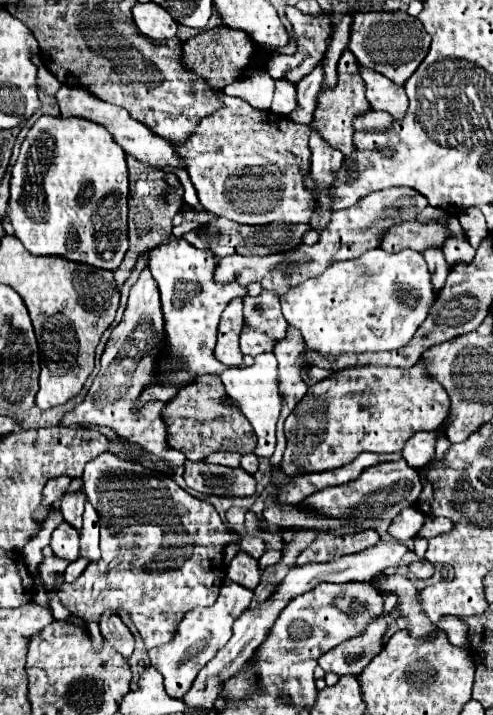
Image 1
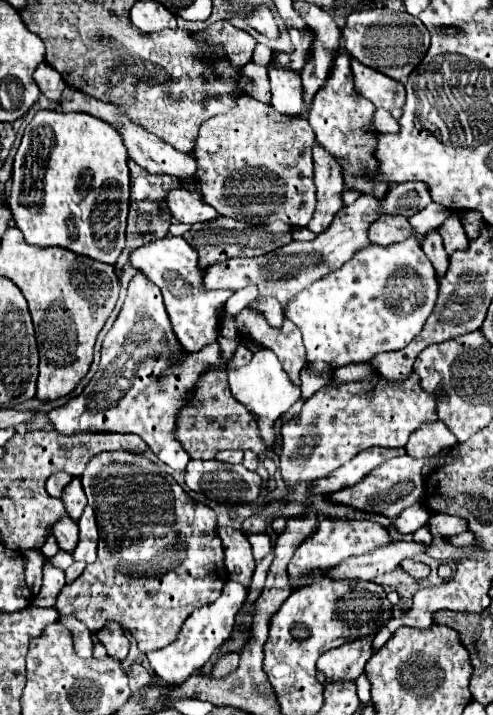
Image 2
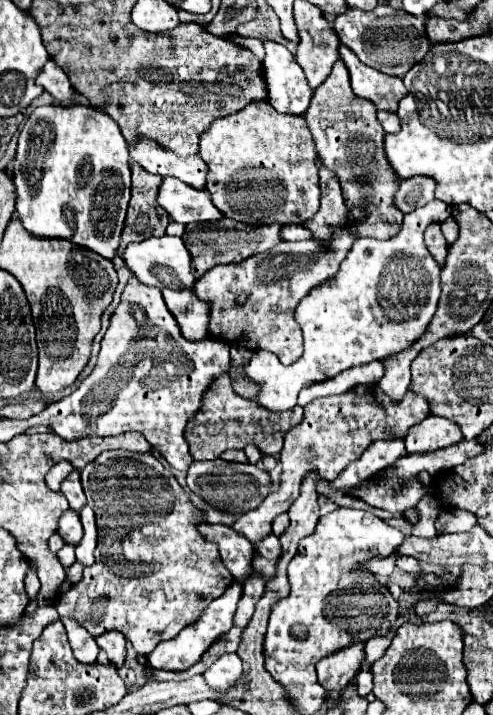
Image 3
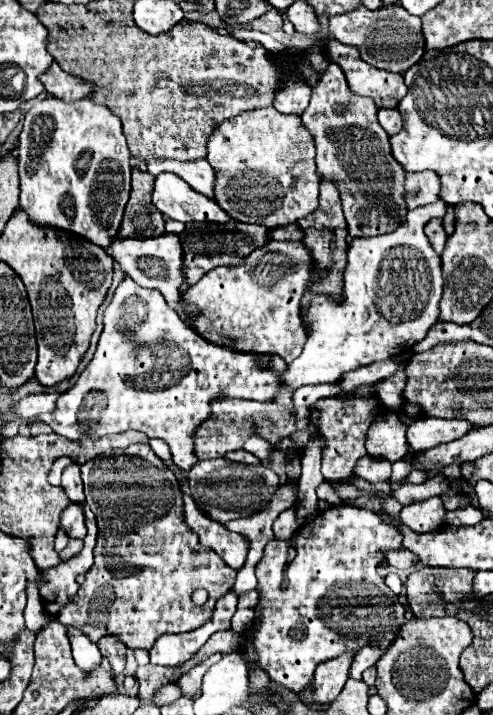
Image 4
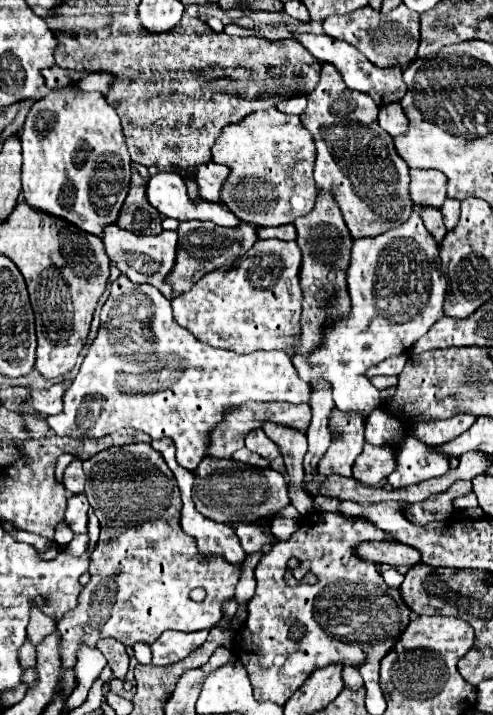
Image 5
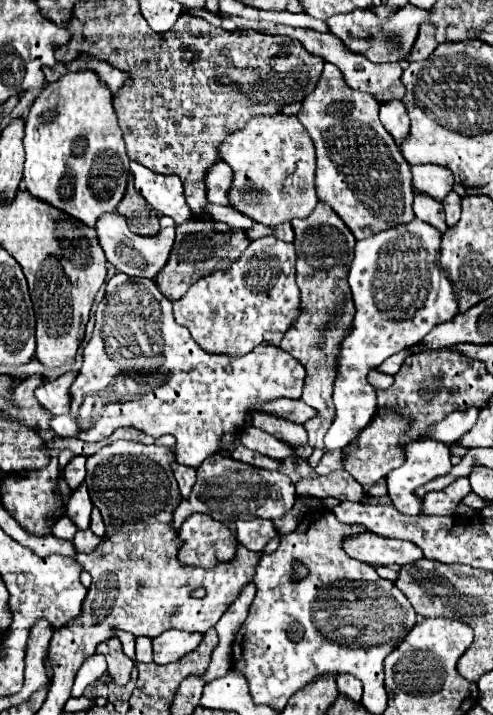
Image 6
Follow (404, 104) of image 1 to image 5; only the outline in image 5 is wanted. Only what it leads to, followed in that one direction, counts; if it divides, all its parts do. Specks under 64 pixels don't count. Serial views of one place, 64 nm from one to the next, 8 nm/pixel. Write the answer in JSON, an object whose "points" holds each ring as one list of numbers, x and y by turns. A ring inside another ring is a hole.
{"points":[[292,32,292,36,302,42,302,46,322,64,330,62,338,68,338,72,342,74,344,82,348,84,350,90,358,90,364,94,370,94,374,98,374,102,378,102,378,106,390,104,390,102,400,102,406,94,406,84,402,82,402,68,394,66,394,68,378,68,374,66,370,60,364,60,364,56,360,56,360,52,356,52,356,48,352,48,350,44,344,44,342,40,336,40,332,36,318,36,312,32]]}

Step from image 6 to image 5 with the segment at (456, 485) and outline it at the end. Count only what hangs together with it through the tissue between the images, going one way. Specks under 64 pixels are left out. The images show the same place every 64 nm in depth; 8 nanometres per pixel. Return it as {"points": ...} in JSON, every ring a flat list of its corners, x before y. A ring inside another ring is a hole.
{"points":[[458,480,448,490,440,494,432,494,418,504,412,504,404,514,408,514,408,518,416,524,428,524,430,520,450,518,454,514,454,506,452,506,454,498,468,492,472,492,472,484,466,480]]}

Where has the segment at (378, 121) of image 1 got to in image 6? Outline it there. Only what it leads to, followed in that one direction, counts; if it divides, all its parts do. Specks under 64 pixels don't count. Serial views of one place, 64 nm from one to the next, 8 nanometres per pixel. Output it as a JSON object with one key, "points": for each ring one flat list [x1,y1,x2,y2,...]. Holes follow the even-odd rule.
{"points":[[400,100,384,102,380,106,380,122,392,134,396,144,402,144,402,140,410,132,410,118,408,118,408,112]]}

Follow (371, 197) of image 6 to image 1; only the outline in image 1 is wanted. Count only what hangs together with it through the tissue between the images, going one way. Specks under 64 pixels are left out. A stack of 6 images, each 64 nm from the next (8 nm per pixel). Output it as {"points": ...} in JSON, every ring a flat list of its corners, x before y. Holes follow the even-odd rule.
{"points":[[344,50,338,60,338,82,336,82,336,86,326,88,318,94,318,102,316,102,316,110,314,110,314,118,312,118,312,126,318,130,322,140,326,140,332,148,340,150,346,156,356,150,354,128,352,128,354,118,370,112,368,100,364,96,364,84,360,84,360,76,356,76,356,68,358,68,356,58,352,56,352,52],[402,222,386,228,382,232,380,248,386,252,398,252,400,248,412,248,416,252,424,252,432,244,442,246,446,238,446,226,440,224,440,234,430,234,430,226,420,222]]}

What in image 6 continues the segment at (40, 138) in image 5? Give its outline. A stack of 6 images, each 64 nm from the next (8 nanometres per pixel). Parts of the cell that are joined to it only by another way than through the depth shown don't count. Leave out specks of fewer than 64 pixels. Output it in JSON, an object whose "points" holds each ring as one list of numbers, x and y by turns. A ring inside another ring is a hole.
{"points":[[92,70,66,72,60,80,44,84,42,92,30,106,24,128,24,188,36,198,64,210,66,214,94,226,100,214,116,210,128,184,128,156,124,150,122,132,112,106,112,92,104,80]]}

